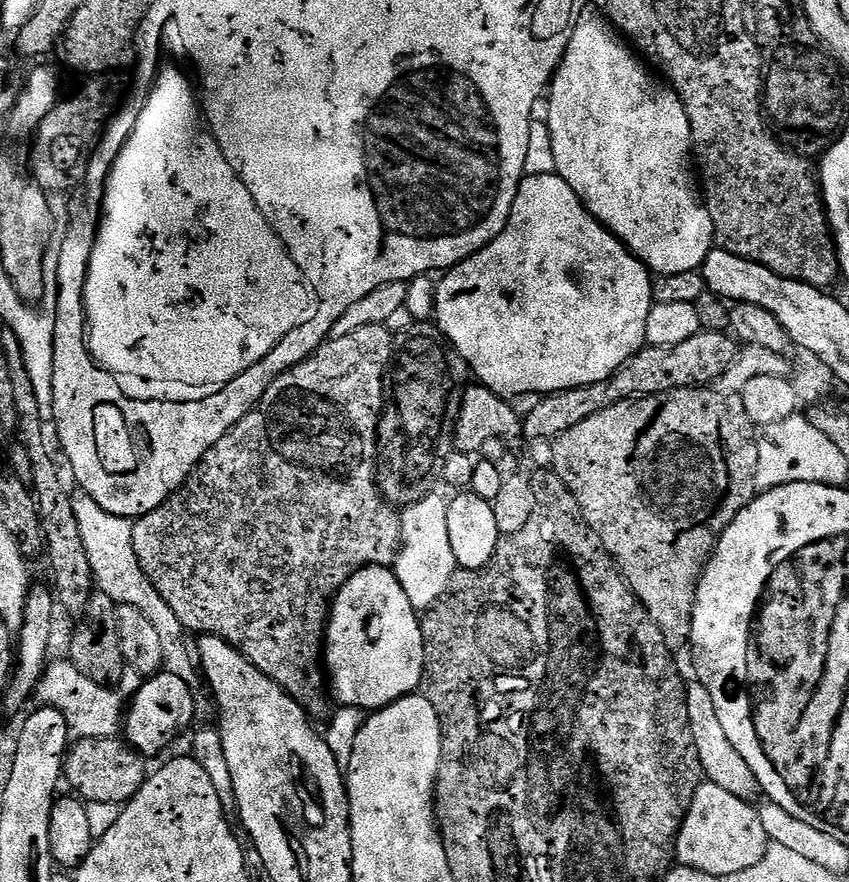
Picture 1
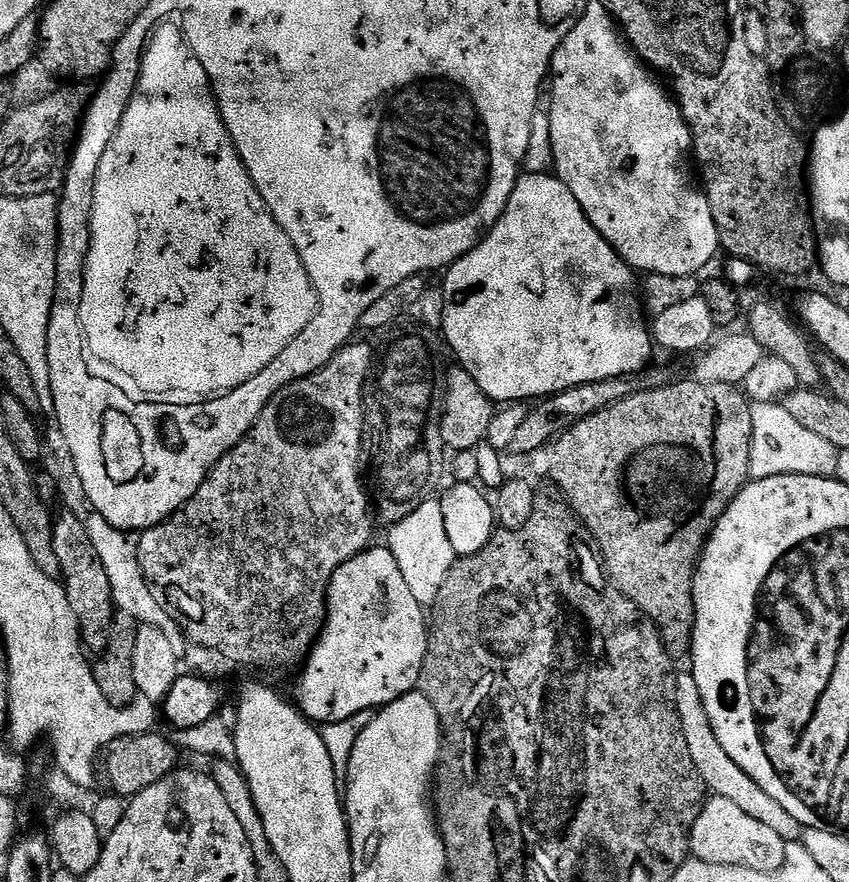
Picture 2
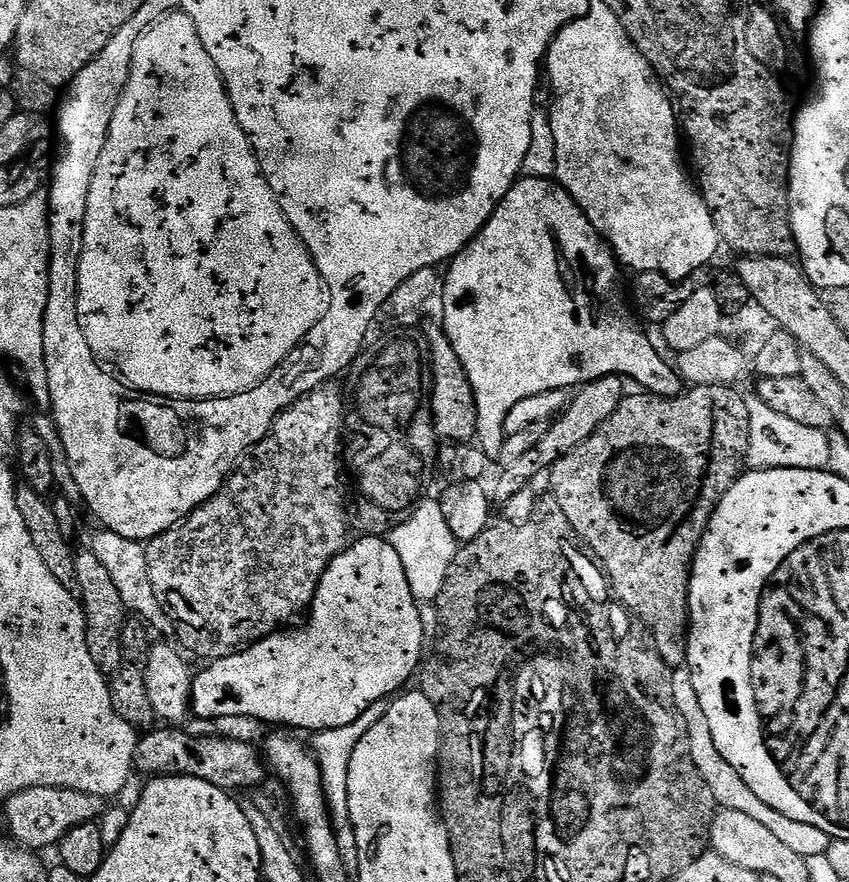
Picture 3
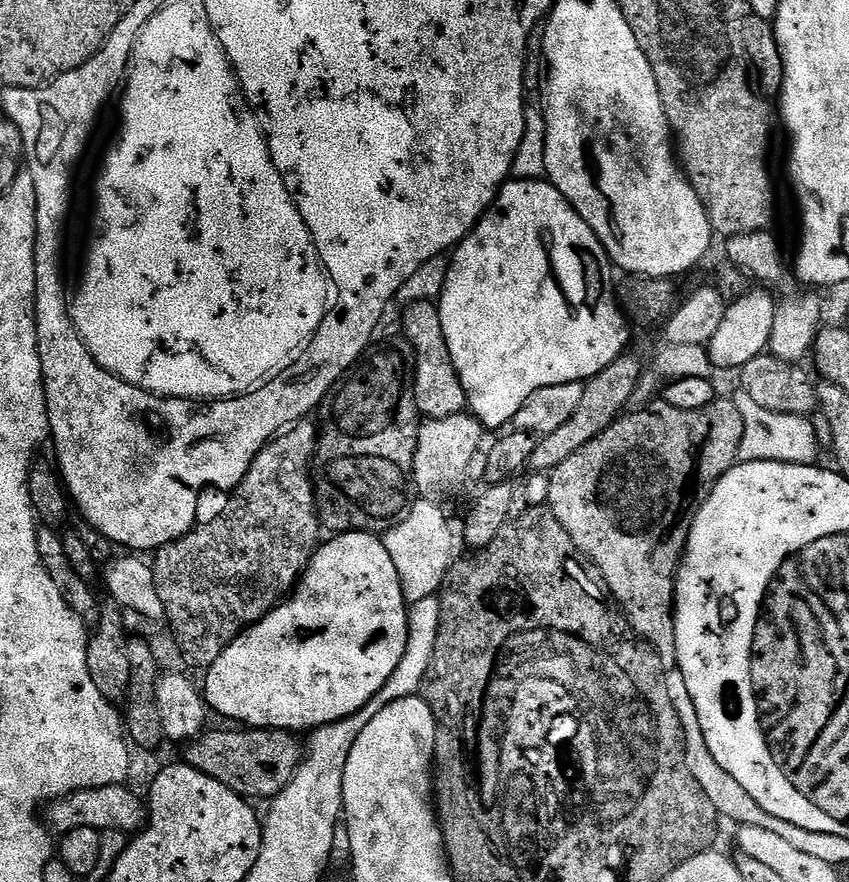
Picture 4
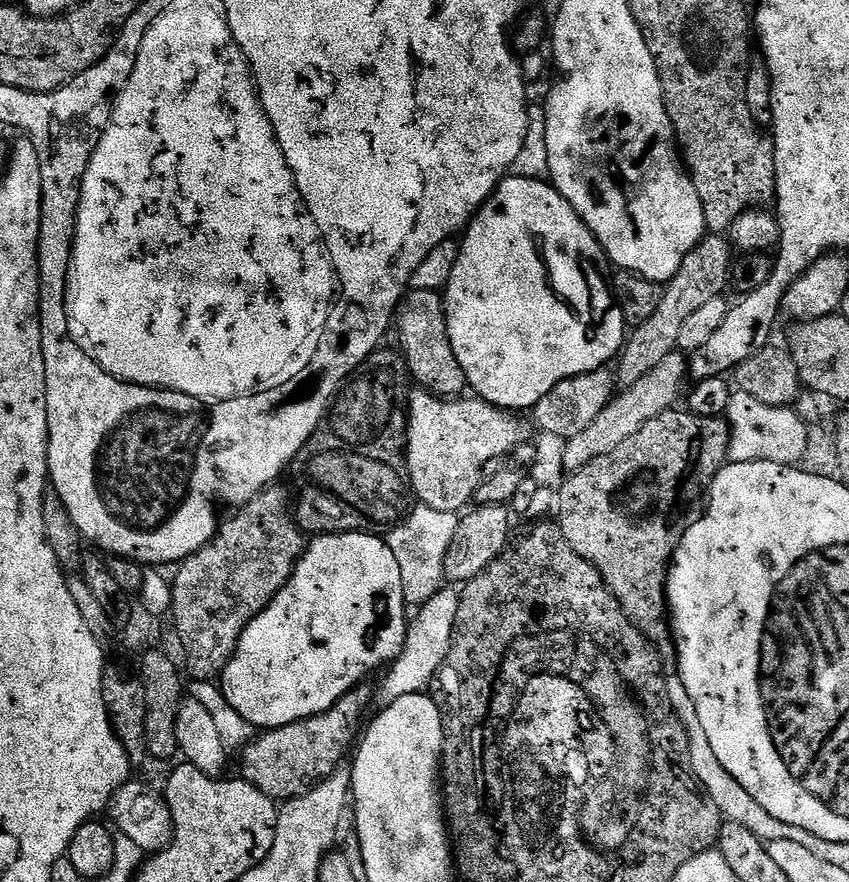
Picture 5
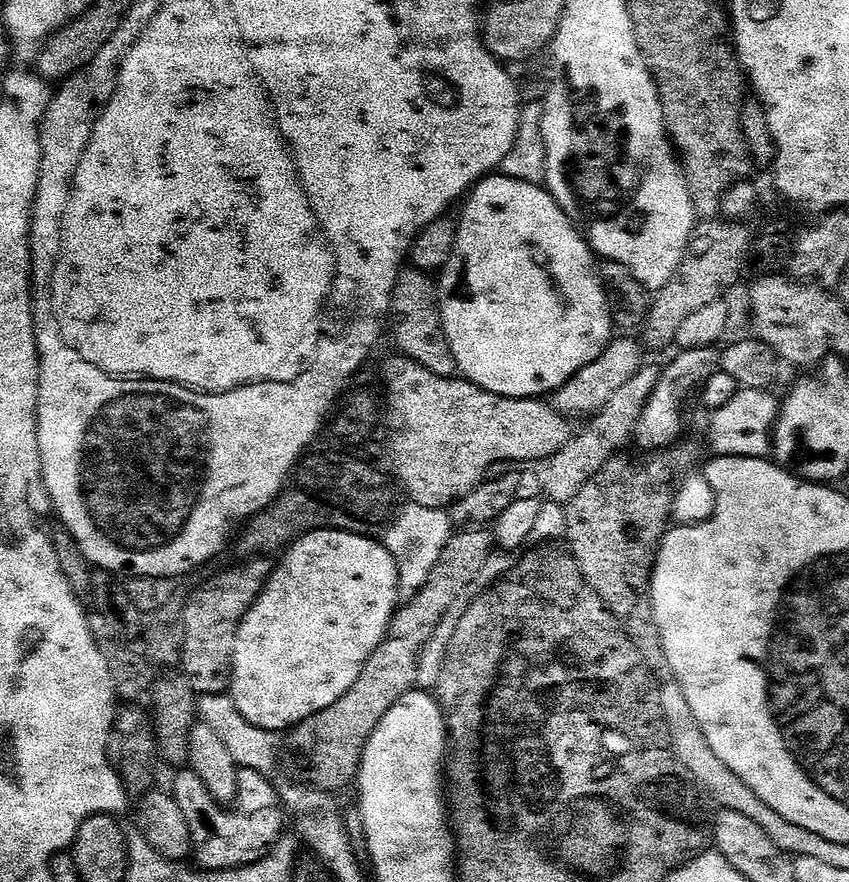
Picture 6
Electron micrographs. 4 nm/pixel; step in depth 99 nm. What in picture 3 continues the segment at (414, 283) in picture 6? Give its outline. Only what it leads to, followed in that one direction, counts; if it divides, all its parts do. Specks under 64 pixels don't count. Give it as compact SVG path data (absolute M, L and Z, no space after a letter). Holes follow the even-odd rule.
M439 323L430 325L426 330L423 329L422 335L428 342L428 357L432 363L432 424L436 427L436 435L441 441L457 440L462 444L461 446L467 445L476 435L476 403L474 402L474 390L470 386L470 378L458 354L454 354L454 346L450 338Z

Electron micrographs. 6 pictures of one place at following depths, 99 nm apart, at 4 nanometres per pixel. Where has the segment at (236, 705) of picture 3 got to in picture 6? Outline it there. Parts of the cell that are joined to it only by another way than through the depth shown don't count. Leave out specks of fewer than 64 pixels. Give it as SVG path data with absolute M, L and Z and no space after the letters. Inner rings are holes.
M318 529L316 532L306 533L300 540L287 546L286 551L280 557L280 565L277 563L272 569L272 575L264 583L264 588L257 596L254 606L244 616L244 621L236 627L236 641L234 642L234 654L232 655L232 675L230 677L230 695L232 704L246 718L246 722L253 724L255 728L261 728L267 732L283 733L282 730L291 730L297 724L326 710L326 706L334 706L354 682L358 682L358 674L362 674L362 666L378 650L380 643L388 637L388 627L398 607L398 593L400 579L398 578L398 566L394 558L388 553L379 539L371 540L371 535L358 533L339 532L337 529Z

